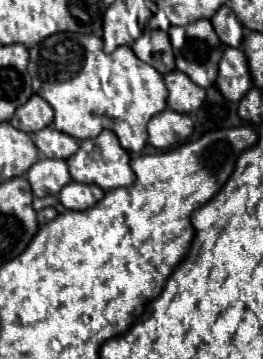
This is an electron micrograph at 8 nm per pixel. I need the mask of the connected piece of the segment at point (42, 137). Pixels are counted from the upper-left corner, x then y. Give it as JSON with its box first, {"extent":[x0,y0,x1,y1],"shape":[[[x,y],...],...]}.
{"extent":[31,125,79,159],"shape":[[[51,125],[33,133],[31,137],[33,137],[33,143],[37,145],[37,149],[45,157],[51,157],[51,159],[69,159],[79,149],[79,143],[73,137],[57,131]]]}

